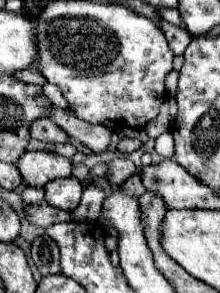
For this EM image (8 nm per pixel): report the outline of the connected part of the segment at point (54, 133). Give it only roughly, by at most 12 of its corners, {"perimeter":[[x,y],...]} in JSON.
{"perimeter":[[43,117],[29,127],[33,139],[65,143],[67,133]]}

